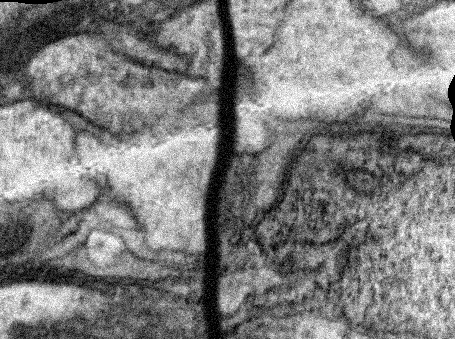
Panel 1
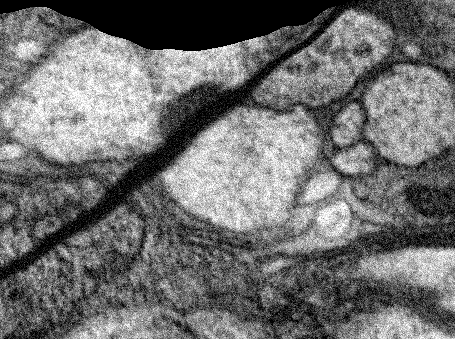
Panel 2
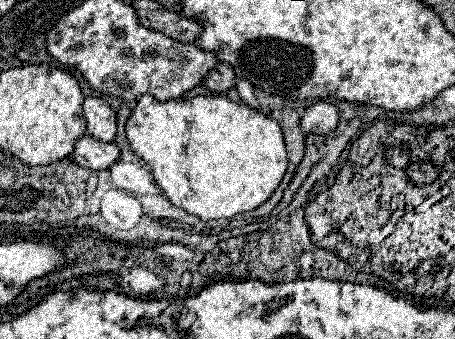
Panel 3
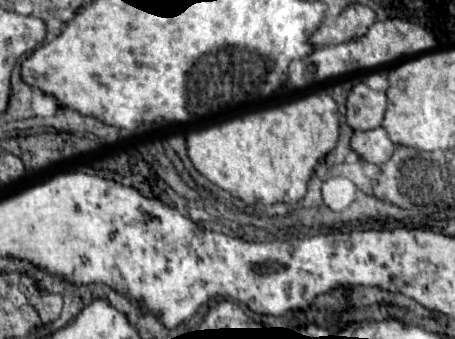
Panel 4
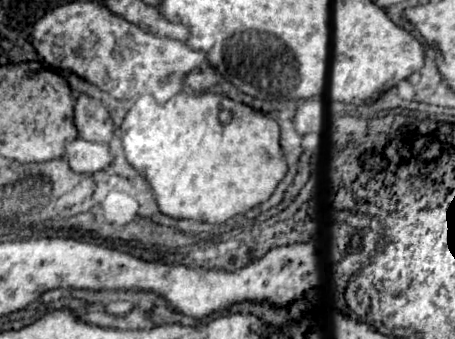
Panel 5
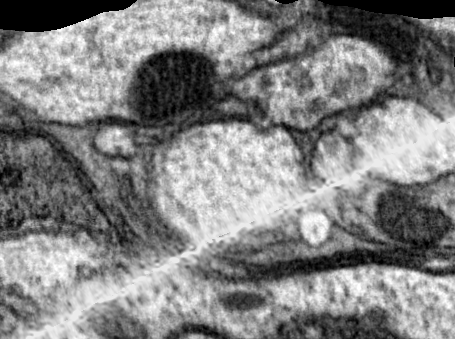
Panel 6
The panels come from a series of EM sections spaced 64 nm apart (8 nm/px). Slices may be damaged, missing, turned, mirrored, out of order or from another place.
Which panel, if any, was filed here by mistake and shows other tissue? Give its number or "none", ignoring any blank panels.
none

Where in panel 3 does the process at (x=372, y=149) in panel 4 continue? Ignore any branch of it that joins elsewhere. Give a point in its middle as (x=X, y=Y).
(x=91, y=154)

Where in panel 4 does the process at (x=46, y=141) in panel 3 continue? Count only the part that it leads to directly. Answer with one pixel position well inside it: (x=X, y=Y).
(x=435, y=102)

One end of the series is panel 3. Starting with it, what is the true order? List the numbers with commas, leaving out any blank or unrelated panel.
3, 2, 1, 5, 6, 4

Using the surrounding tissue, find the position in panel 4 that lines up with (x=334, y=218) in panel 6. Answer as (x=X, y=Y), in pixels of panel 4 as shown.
(x=356, y=184)

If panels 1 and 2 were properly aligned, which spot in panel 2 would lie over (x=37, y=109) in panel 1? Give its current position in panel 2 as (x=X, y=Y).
(x=393, y=72)

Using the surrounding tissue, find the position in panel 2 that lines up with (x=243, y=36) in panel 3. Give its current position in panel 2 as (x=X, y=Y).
(x=218, y=84)

